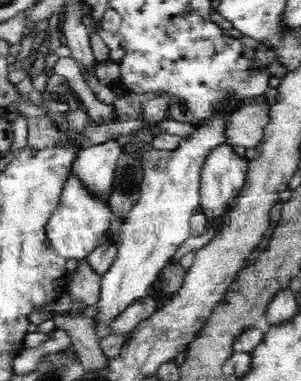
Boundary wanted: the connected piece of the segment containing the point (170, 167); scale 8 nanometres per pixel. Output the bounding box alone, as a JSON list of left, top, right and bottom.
[94,94,242,339]

